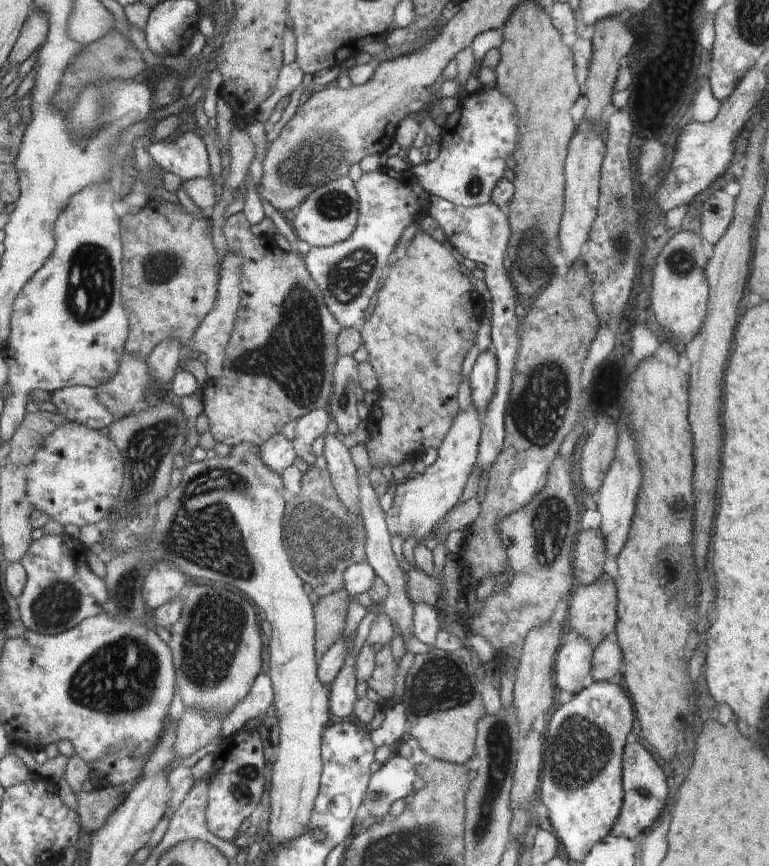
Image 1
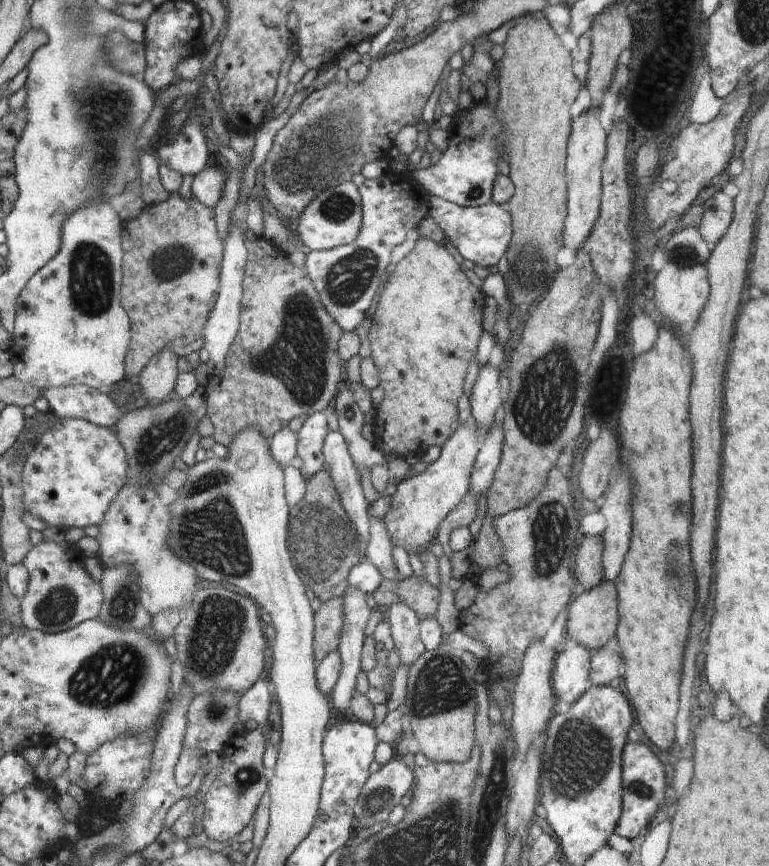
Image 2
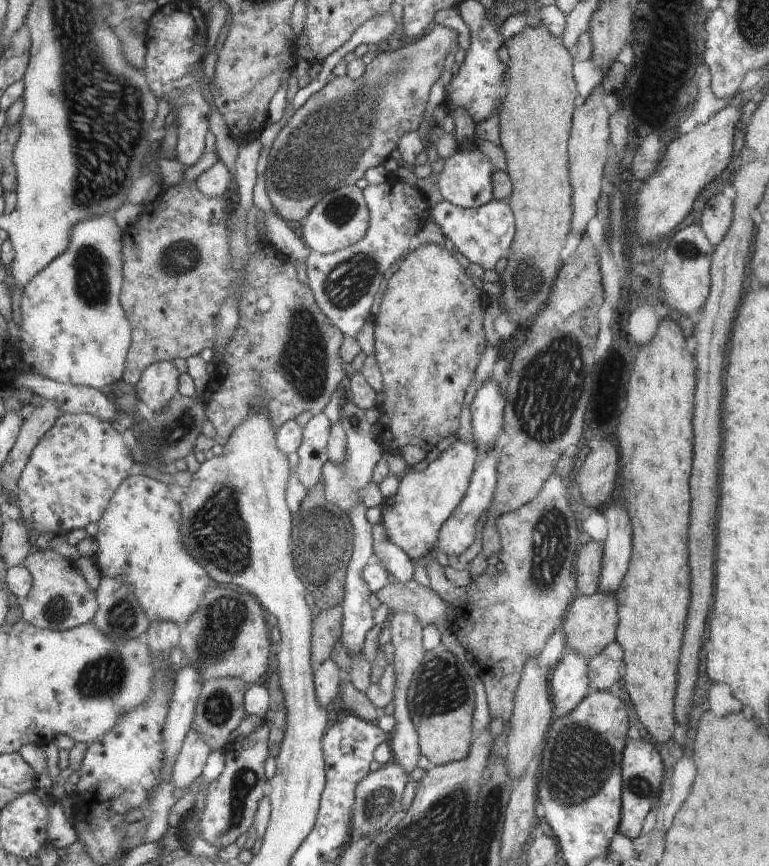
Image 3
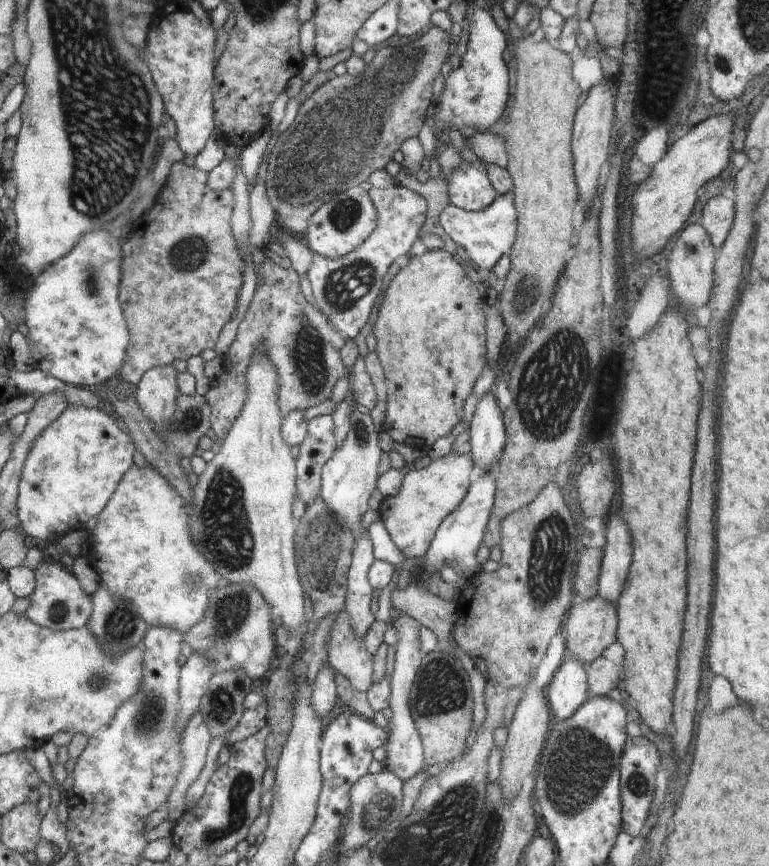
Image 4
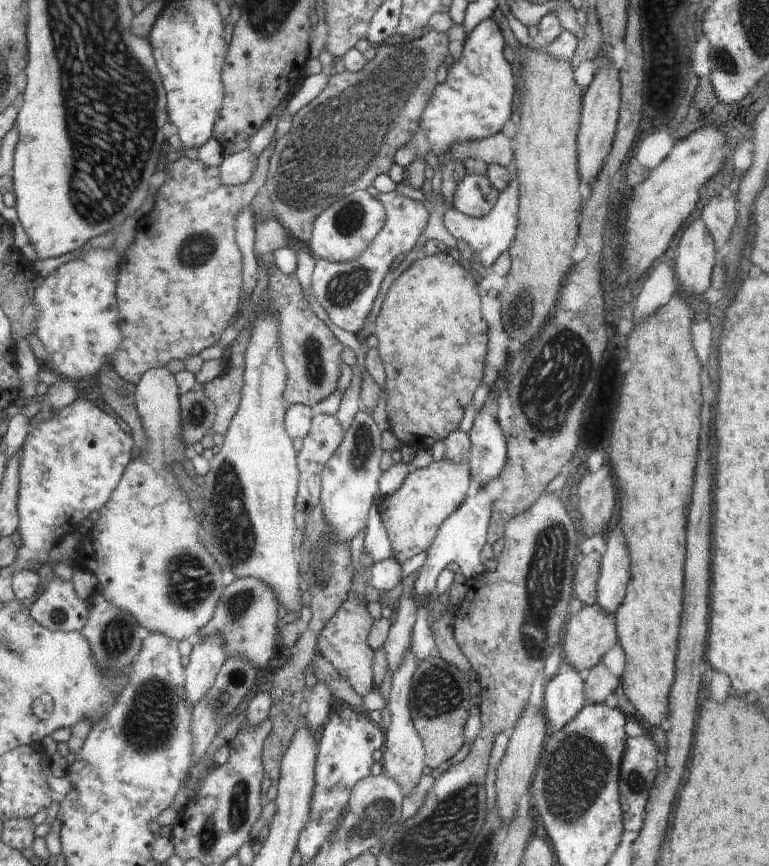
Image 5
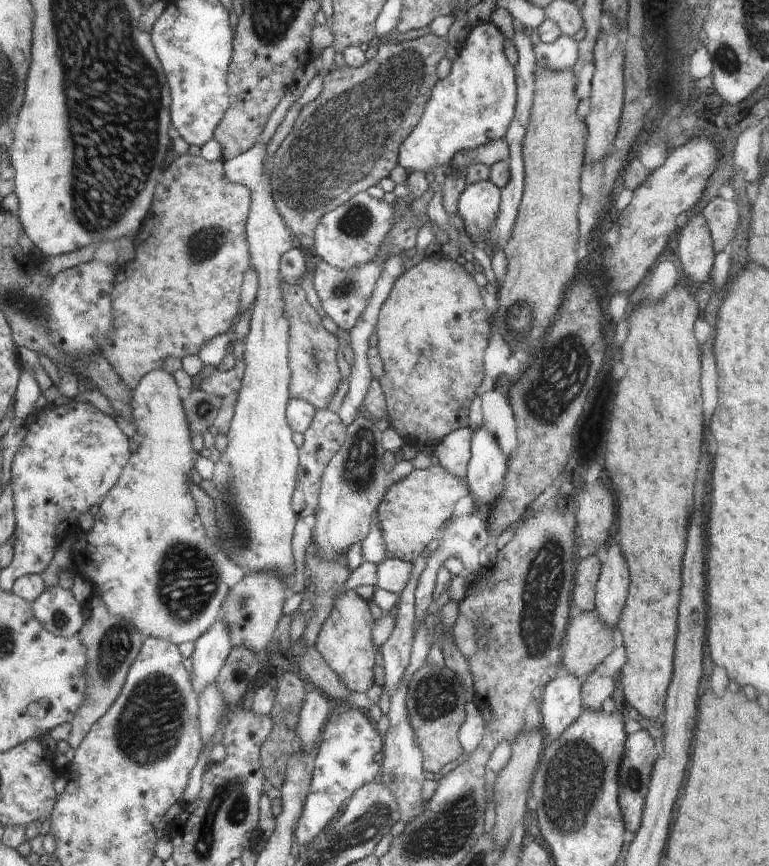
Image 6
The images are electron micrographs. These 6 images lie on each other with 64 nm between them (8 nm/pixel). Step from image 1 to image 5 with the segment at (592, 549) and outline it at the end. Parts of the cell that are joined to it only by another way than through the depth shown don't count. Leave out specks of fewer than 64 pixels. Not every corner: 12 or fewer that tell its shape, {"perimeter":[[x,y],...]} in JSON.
{"perimeter":[[602,554],[577,559],[573,596],[582,606],[596,603]]}

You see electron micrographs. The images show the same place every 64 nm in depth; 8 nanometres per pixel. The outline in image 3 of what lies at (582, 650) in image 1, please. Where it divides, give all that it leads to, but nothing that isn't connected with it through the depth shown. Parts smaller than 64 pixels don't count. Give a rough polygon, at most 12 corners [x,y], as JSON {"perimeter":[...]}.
{"perimeter":[[566,645],[550,674],[553,710],[570,714],[590,694],[589,661]]}

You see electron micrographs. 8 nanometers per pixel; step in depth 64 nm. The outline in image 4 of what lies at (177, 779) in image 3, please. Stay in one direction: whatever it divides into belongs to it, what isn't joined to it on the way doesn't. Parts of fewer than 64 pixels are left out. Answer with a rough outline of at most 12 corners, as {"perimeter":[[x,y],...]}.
{"perimeter":[[200,710],[182,735],[182,768],[166,809],[174,823],[186,810],[212,734]]}

